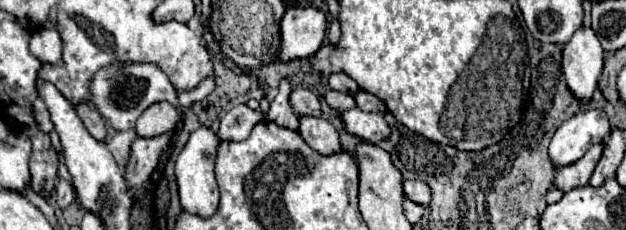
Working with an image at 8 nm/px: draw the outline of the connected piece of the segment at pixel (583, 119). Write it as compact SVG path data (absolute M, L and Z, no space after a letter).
M585 109L567 119L553 135L549 155L555 167L581 159L591 145L603 143L609 135L609 119L603 109Z

